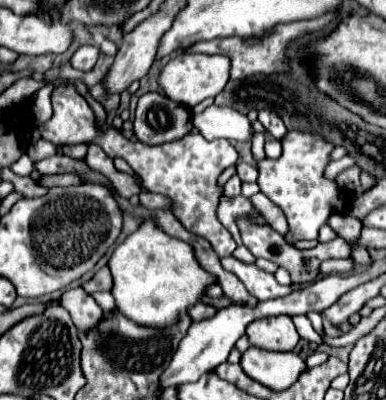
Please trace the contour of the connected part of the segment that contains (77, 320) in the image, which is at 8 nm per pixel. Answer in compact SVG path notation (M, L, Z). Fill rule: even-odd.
M83 287L65 291L59 297L59 303L69 311L77 329L89 329L89 327L97 325L97 321L101 321L101 317L103 317L101 307L89 293L85 293Z

